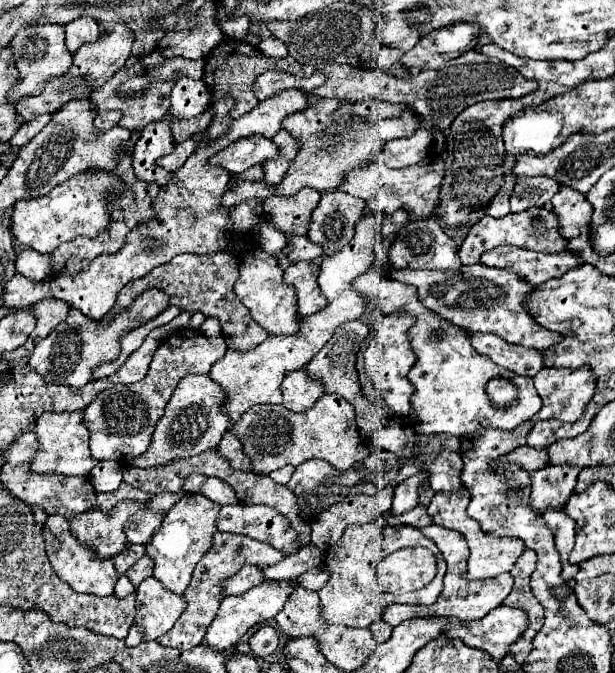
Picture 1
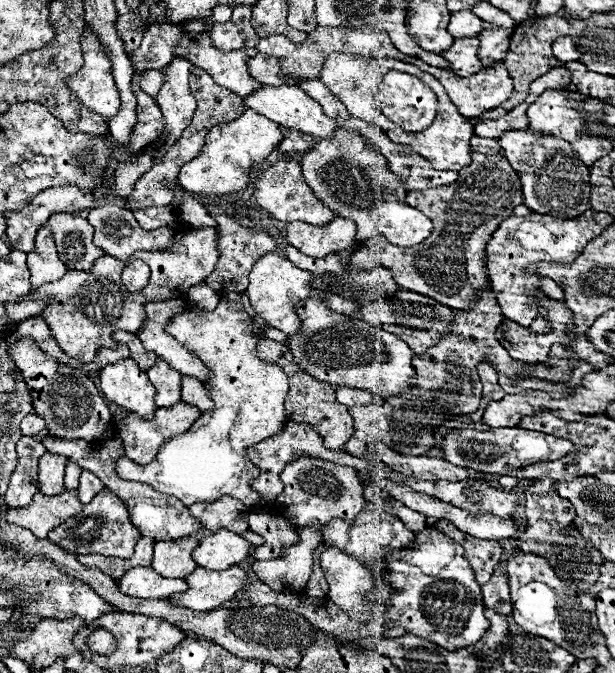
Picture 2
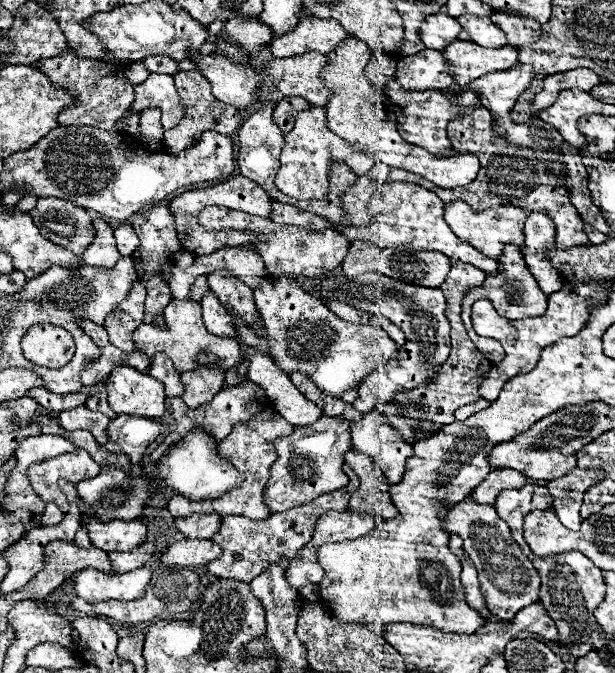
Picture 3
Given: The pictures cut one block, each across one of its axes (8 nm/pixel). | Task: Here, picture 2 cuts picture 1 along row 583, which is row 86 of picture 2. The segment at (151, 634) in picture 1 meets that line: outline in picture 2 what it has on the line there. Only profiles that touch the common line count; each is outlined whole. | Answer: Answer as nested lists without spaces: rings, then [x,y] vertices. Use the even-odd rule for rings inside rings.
[[[146,70],[144,76],[142,76],[142,90],[148,92],[150,96],[156,96],[162,80],[164,80],[164,76],[160,76],[158,70]]]

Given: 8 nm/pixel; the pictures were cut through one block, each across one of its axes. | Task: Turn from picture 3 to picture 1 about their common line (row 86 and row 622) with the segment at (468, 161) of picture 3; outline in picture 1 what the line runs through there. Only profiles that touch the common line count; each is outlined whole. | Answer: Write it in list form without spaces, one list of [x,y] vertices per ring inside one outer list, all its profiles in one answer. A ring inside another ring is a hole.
[[[374,520],[368,524],[354,524],[348,526],[344,530],[344,536],[326,552],[326,566],[332,572],[328,584],[320,590],[320,600],[322,600],[322,616],[328,624],[342,624],[342,626],[350,626],[350,628],[368,628],[374,622],[382,620],[384,610],[393,603],[411,604],[430,606],[438,600],[438,596],[442,594],[444,588],[444,574],[446,574],[446,562],[440,554],[440,550],[436,548],[436,544],[432,544],[430,538],[426,538],[420,528],[414,526],[390,526],[384,520]],[[408,546],[424,546],[428,550],[432,550],[438,556],[438,578],[432,580],[432,584],[422,590],[416,590],[405,594],[405,600],[401,602],[395,600],[395,595],[384,592],[381,586],[376,582],[376,570],[380,560],[386,558],[386,554],[400,550],[400,548],[408,548]]]

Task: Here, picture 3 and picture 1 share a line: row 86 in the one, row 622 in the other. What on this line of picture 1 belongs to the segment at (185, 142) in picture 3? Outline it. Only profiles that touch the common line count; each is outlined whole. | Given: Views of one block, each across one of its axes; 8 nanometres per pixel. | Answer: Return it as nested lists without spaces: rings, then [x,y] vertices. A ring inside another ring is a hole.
[[[216,532],[216,536],[212,538],[212,548],[208,550],[208,554],[196,566],[192,582],[190,582],[190,586],[184,592],[184,598],[188,602],[188,608],[186,608],[184,616],[180,616],[180,620],[172,626],[172,630],[168,634],[160,636],[158,642],[162,646],[170,646],[170,648],[178,648],[178,650],[190,650],[190,648],[198,646],[202,642],[204,634],[206,634],[206,628],[214,620],[220,602],[226,596],[226,594],[222,594],[222,586],[220,584],[224,584],[224,580],[234,576],[246,564],[254,564],[254,566],[266,568],[266,566],[278,564],[282,558],[284,558],[282,552],[278,552],[276,548],[270,548],[264,542],[258,542],[258,540],[252,540],[248,536],[240,536],[240,534]]]

